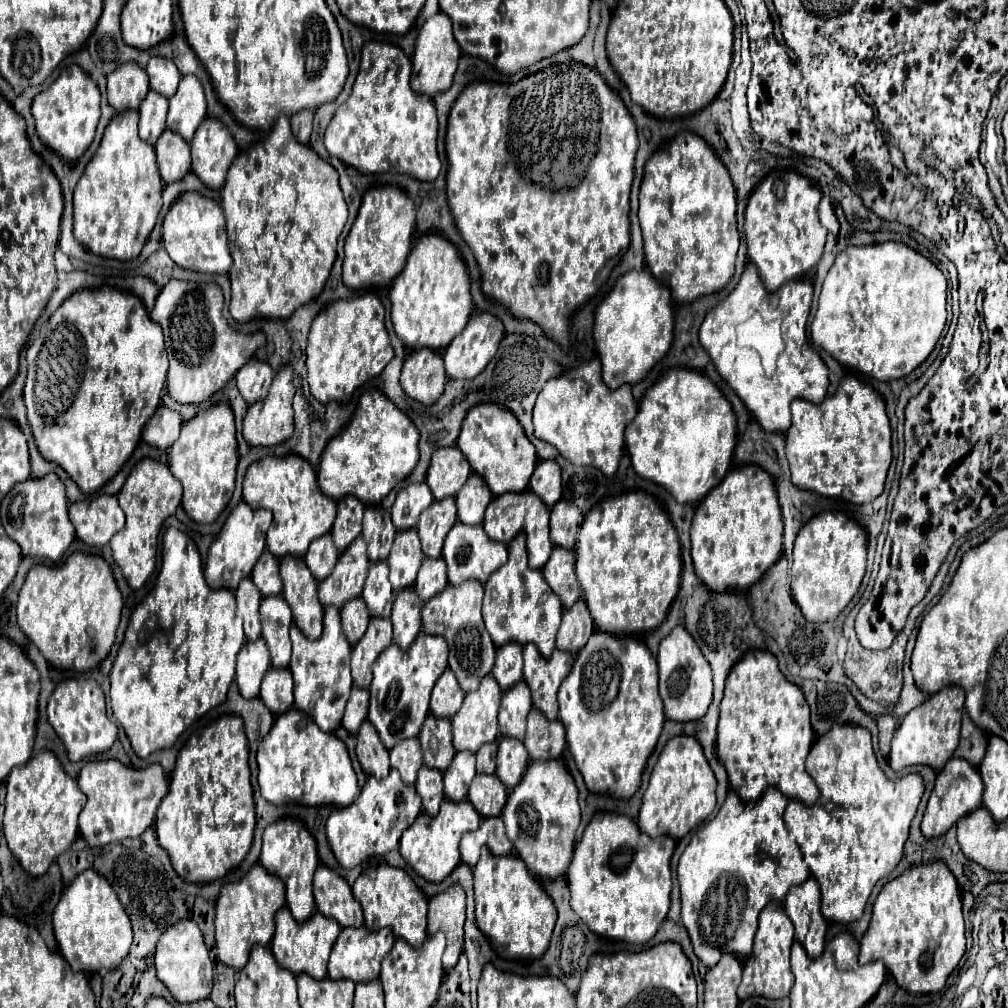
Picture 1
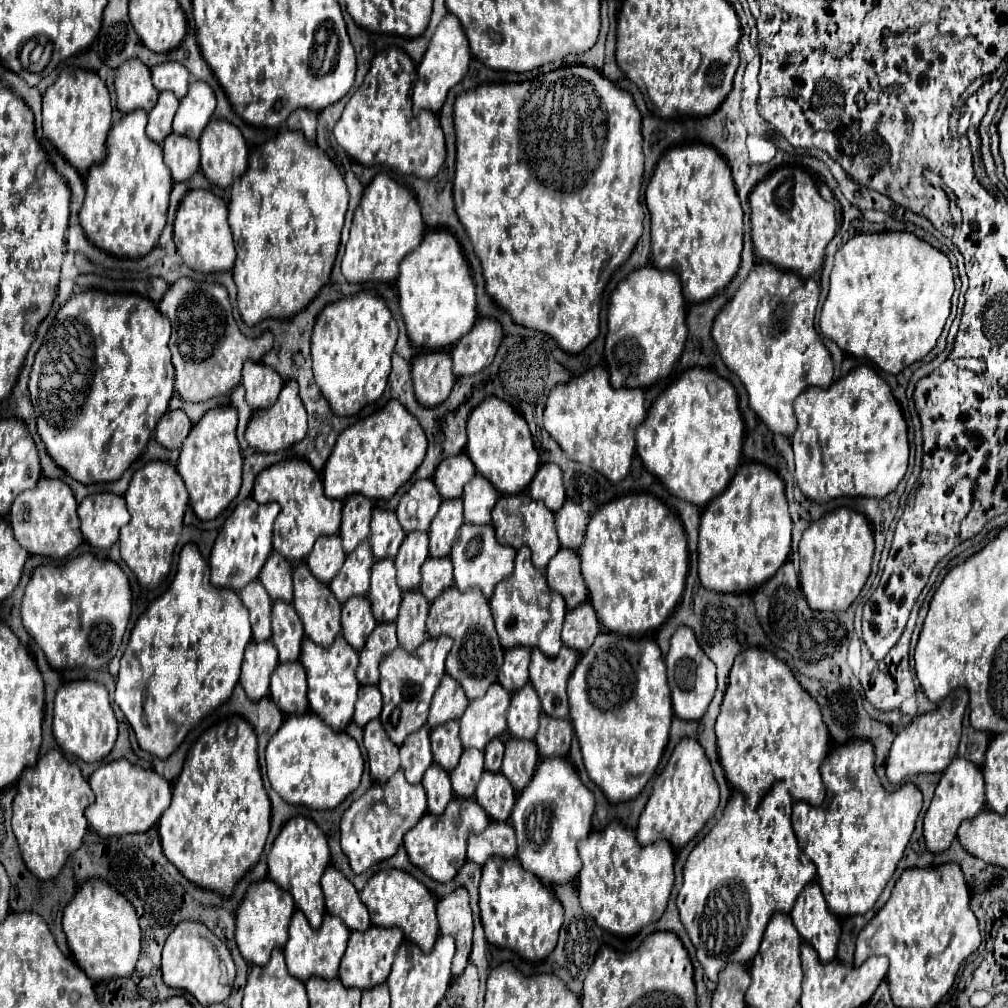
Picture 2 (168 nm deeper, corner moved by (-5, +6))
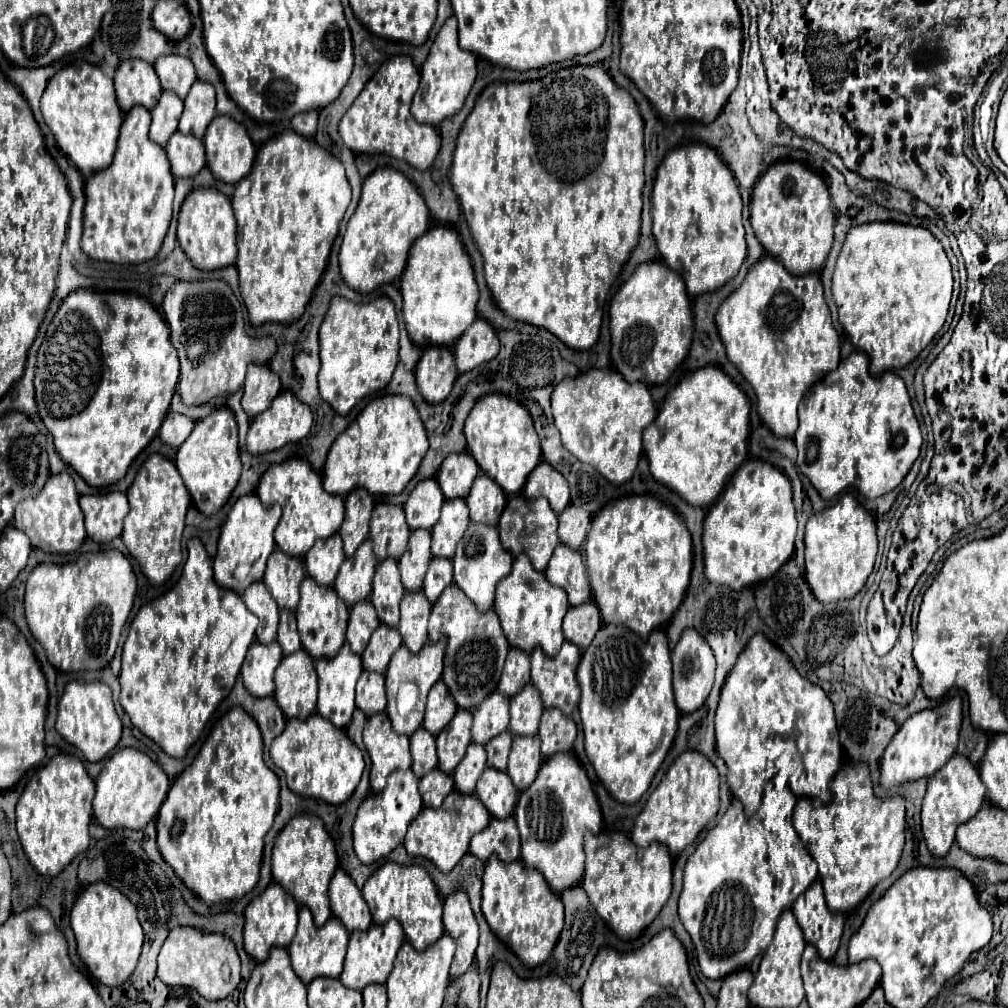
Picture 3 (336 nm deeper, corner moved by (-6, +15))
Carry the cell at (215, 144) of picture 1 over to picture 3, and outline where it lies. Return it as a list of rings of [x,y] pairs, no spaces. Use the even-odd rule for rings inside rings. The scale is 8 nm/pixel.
[[[218,115],[212,119],[212,123],[208,125],[206,135],[204,135],[204,147],[206,147],[208,169],[212,171],[212,175],[218,181],[224,181],[224,183],[238,183],[240,179],[244,179],[250,173],[254,157],[256,157],[256,147],[250,141],[244,125],[236,123],[228,115]]]

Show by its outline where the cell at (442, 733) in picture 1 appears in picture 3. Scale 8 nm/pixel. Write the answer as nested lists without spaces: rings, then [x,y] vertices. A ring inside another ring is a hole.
[[[458,711],[454,719],[448,723],[448,727],[436,737],[440,769],[444,773],[452,773],[456,765],[462,761],[466,747],[472,741],[470,727],[472,727],[472,713]]]

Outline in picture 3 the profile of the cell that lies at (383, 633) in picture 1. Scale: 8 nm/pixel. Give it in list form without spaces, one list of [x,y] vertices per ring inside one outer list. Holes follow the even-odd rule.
[[[380,625],[370,637],[370,643],[362,655],[362,665],[366,669],[374,669],[376,673],[384,673],[394,651],[400,645],[402,645],[402,637],[400,637],[398,629]]]

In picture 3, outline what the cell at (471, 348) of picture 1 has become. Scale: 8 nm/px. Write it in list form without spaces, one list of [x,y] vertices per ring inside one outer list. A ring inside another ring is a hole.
[[[476,319],[456,341],[456,367],[460,373],[472,371],[482,363],[492,361],[500,351],[496,329],[484,319]]]

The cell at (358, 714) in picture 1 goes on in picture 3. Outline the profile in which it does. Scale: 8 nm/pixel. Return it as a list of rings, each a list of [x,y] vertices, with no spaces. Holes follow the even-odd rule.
[[[362,671],[356,685],[356,707],[368,717],[386,709],[386,687],[384,675],[374,671]]]

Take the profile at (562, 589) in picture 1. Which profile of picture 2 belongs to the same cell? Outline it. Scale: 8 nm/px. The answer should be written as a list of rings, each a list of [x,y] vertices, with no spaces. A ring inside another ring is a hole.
[[[559,548],[559,552],[549,560],[545,574],[551,590],[565,598],[569,610],[587,600],[587,586],[583,582],[581,562],[575,550]]]

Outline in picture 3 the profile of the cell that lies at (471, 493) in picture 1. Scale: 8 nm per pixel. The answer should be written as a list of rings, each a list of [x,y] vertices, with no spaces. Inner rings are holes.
[[[478,475],[470,495],[466,497],[468,509],[470,509],[470,521],[472,523],[484,523],[496,527],[500,521],[500,515],[506,507],[506,493],[492,481],[488,475]]]

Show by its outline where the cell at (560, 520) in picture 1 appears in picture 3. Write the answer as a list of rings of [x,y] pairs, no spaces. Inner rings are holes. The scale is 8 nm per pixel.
[[[568,505],[564,509],[564,513],[558,515],[558,537],[564,545],[568,545],[570,549],[578,549],[582,547],[582,543],[586,541],[586,533],[590,529],[590,513],[580,509],[580,507],[574,507],[574,505]]]

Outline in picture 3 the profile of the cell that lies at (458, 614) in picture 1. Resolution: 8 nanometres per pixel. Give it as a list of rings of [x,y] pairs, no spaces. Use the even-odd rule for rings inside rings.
[[[452,583],[438,597],[430,615],[430,641],[438,643],[442,637],[448,639],[444,653],[442,681],[448,687],[456,707],[472,711],[498,687],[504,659],[510,647],[506,635],[492,609],[488,613],[480,613],[472,605],[472,601],[464,595],[464,591]]]

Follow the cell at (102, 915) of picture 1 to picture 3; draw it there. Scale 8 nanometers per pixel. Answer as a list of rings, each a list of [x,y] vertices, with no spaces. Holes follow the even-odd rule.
[[[102,881],[88,885],[74,903],[70,923],[78,943],[78,957],[88,967],[92,977],[108,987],[120,987],[136,969],[142,947],[142,925],[138,923],[132,901]]]

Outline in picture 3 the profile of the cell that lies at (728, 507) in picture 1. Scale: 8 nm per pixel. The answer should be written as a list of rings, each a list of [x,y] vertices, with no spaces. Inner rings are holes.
[[[746,461],[720,501],[708,509],[702,541],[704,573],[712,583],[744,589],[772,577],[792,557],[796,541],[796,511],[788,477],[766,461]]]

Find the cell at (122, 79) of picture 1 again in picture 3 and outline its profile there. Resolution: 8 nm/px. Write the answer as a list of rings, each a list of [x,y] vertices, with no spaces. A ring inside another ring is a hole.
[[[140,59],[122,61],[116,77],[116,99],[122,111],[130,111],[134,105],[144,105],[146,109],[152,109],[162,93],[160,79],[152,65]]]

